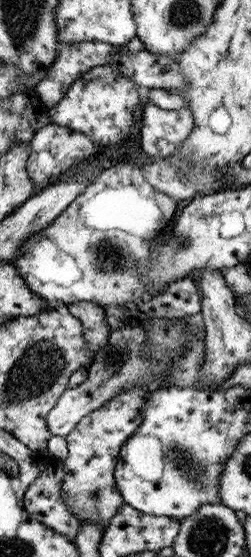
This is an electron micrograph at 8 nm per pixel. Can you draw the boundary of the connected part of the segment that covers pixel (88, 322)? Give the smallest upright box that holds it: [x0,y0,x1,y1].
[67,302,112,353]

